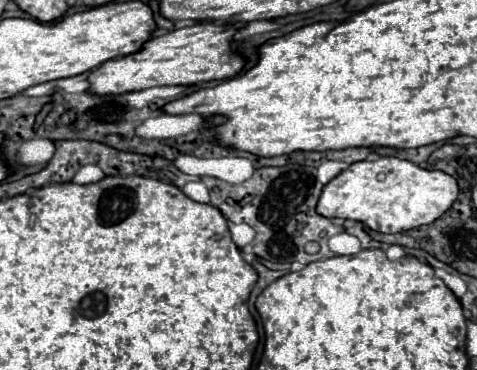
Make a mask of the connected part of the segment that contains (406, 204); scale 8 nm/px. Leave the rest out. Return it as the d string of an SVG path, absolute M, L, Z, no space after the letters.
M380 158L376 162L354 162L330 180L318 200L316 212L326 218L348 218L362 222L370 230L394 234L438 220L458 198L458 184L440 170L424 170L400 158Z

